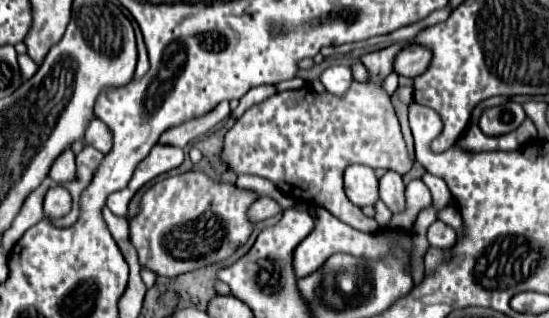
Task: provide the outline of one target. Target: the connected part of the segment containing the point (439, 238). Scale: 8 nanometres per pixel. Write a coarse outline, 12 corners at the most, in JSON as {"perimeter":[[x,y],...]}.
{"perimeter":[[442,220],[428,228],[428,242],[436,248],[450,248],[456,232]]}

